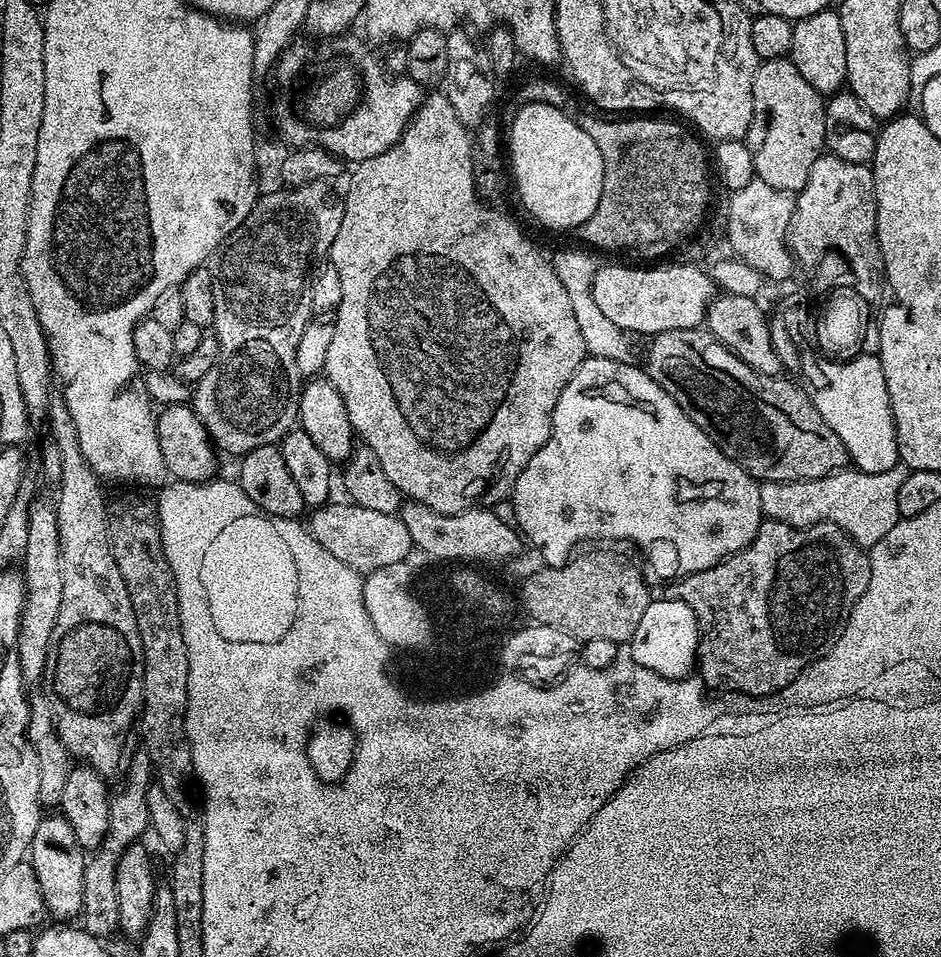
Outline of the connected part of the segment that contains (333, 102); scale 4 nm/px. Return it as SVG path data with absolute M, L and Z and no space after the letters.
M352 35L328 38L323 42L300 38L280 55L274 69L276 85L272 88L272 124L289 149L321 148L344 162L374 158L398 142L424 101L426 92L418 82L407 74L395 78L387 74L383 63L372 57L373 49L359 35Z

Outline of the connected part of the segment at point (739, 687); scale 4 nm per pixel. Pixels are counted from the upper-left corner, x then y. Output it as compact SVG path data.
M765 519L761 523L758 534L750 542L750 546L746 546L732 556L727 556L724 560L719 560L714 566L710 566L706 570L692 572L689 576L681 576L671 585L672 590L670 592L677 600L686 602L686 605L690 606L690 609L694 610L694 614L697 616L697 626L700 628L699 679L703 680L709 689L715 690L714 688L717 688L715 691L720 694L775 696L783 693L784 688L790 686L790 682L794 682L794 678L798 678L798 674L803 668L810 666L815 660L821 660L834 646L834 642L838 642L838 638L850 618L850 610L854 610L858 598L866 590L866 586L870 586L870 562L868 558L869 553L865 549L861 548L859 544L855 544L841 528L830 522L818 522L809 528L795 528L786 522Z

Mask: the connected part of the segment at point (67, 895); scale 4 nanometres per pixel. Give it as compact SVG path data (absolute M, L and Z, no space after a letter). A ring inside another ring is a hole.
M45 815L34 830L30 849L30 863L42 890L44 907L49 917L57 916L64 922L67 916L74 917L83 906L83 874L86 863L86 849L74 838L74 829L62 815Z

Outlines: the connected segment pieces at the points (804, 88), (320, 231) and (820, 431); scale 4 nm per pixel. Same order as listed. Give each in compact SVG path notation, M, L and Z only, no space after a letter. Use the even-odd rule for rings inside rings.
M790 58L762 60L756 65L752 87L754 114L746 143L754 158L756 179L778 191L795 194L806 186L814 162L825 151L825 97L802 74Z
M321 182L319 184L303 184L297 188L284 186L281 187L281 192L268 192L265 196L263 193L250 210L250 214L246 214L242 226L238 226L238 230L231 232L218 249L220 261L214 264L214 275L212 278L212 285L214 286L214 294L212 295L214 298L214 318L211 325L213 333L216 334L220 343L221 352L218 354L218 360L214 362L214 366L211 366L210 370L207 371L206 376L194 384L190 404L197 418L206 426L208 436L212 440L213 445L221 453L229 452L233 458L244 456L258 446L266 446L267 444L279 445L280 441L284 439L284 435L297 427L300 414L302 377L296 365L296 351L298 350L299 339L302 338L302 330L306 330L306 326L310 323L310 317L313 315L312 304L308 300L308 285L314 268L313 265L310 266L308 263L316 256L316 244L320 244L324 254L331 253L332 243L338 234L338 226L342 226L342 210L344 206L341 197L339 195L335 196L328 187L327 183Z
M703 327L686 330L666 330L651 337L648 348L646 371L658 386L734 462L755 476L757 481L766 480L813 480L839 472L849 463L842 438L826 426L822 414L814 406L811 395L799 383L791 384L783 375L767 376L742 362L722 342L712 337Z

